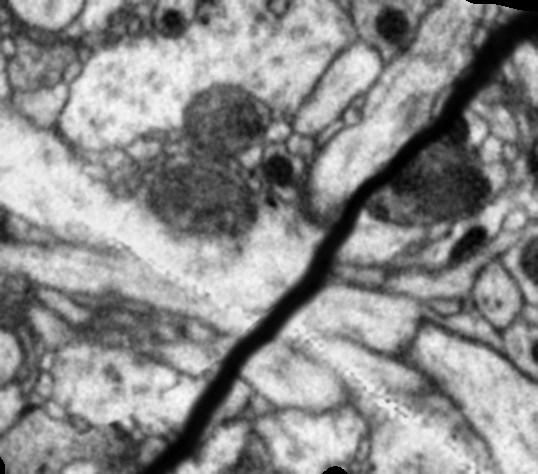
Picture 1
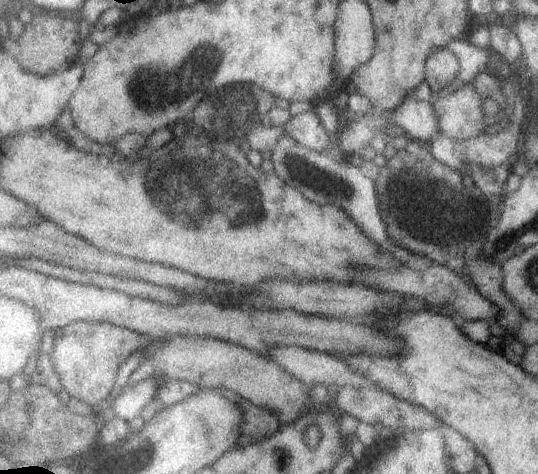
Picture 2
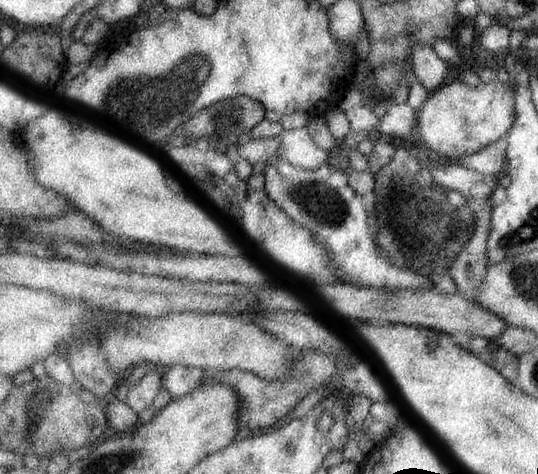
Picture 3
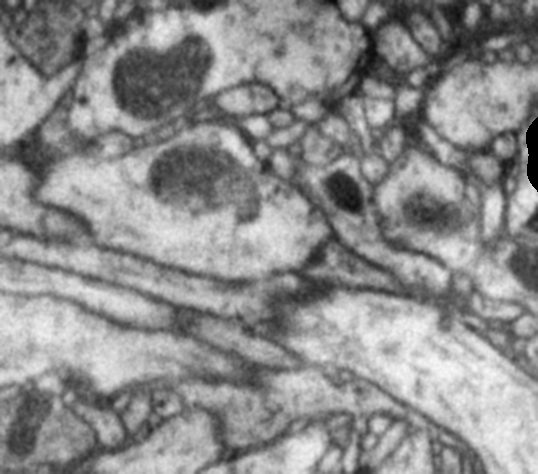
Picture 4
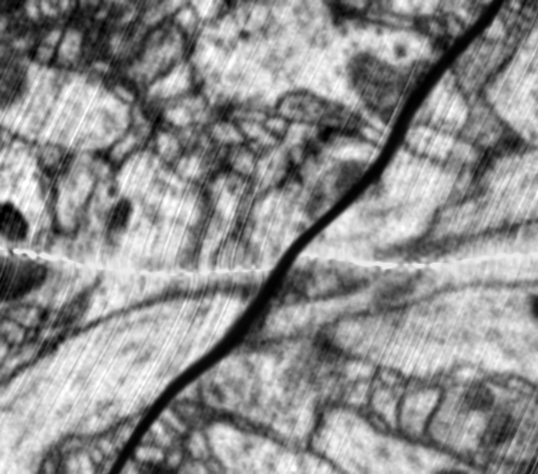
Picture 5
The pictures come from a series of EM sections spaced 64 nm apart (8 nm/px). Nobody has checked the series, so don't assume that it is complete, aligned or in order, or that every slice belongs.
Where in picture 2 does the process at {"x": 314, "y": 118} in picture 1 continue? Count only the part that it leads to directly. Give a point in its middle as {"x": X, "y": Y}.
{"x": 358, "y": 41}

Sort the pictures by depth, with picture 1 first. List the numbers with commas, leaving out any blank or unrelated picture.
1, 2, 3, 4, 5

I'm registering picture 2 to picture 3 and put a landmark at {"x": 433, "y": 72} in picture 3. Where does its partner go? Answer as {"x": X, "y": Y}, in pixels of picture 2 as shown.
{"x": 439, "y": 64}

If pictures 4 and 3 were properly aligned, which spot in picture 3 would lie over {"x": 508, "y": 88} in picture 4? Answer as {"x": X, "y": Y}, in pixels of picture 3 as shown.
{"x": 498, "y": 102}

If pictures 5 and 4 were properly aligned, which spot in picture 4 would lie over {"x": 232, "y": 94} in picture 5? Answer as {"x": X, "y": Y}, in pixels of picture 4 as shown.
{"x": 326, "y": 86}

